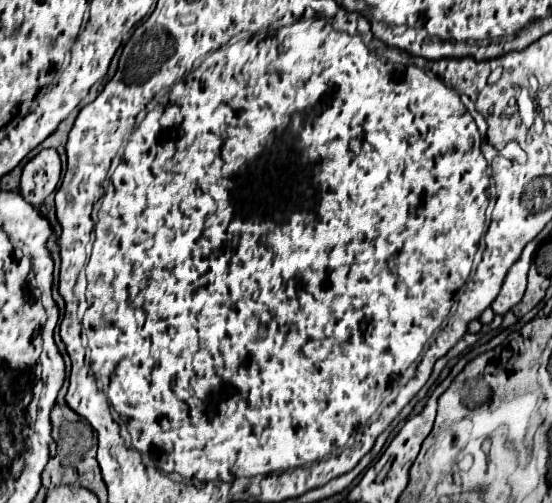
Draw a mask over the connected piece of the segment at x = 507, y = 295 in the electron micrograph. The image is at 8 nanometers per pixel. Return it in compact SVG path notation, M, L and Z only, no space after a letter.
M522 254L518 262L524 262L520 266L512 266L510 268L510 276L504 280L504 286L502 286L502 292L498 294L498 298L494 300L492 308L496 312L508 312L516 302L520 302L524 290L526 290L526 276L528 276L528 268L530 268L530 262L532 262L532 256L530 254Z

